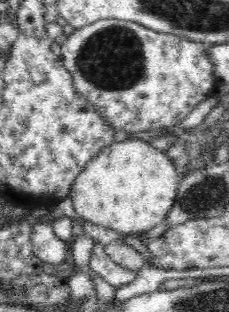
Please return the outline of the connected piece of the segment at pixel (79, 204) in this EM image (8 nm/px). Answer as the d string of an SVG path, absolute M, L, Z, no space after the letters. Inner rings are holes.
M139 138L105 146L70 189L75 213L93 225L103 225L118 233L141 233L153 229L173 207L181 176L164 151Z

